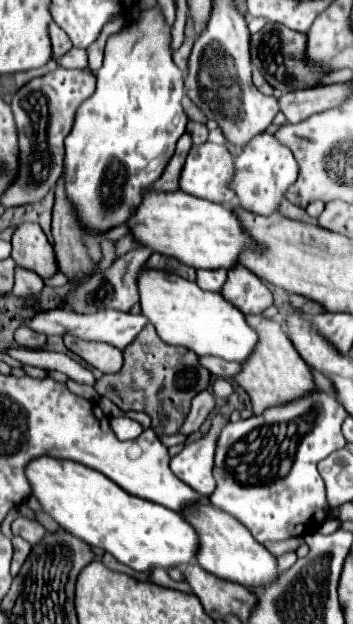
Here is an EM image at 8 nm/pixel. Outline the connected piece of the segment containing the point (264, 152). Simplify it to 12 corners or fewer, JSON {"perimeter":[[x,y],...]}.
{"perimeter":[[273,134],[235,156],[241,208],[273,214],[297,180],[293,152]]}

